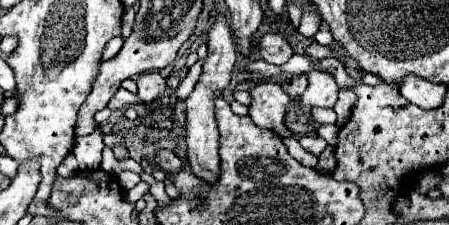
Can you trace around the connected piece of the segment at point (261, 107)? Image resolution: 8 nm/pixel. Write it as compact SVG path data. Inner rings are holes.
M258 81L252 89L252 103L248 107L248 115L258 127L270 129L278 133L282 139L292 137L292 133L284 125L286 107L290 103L290 97L282 91L282 87L274 81Z

